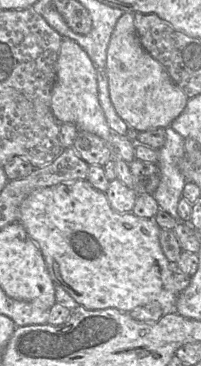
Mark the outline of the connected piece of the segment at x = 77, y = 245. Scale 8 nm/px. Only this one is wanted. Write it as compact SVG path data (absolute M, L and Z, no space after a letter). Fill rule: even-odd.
M85 179L65 181L55 186L43 188L32 193L21 205L19 222L39 247L55 284L62 286L79 305L83 306L87 310L114 308L122 312L130 312L136 307L151 302L157 302L163 309L163 315L174 311L176 299L179 293L176 291L173 283L173 265L165 257L161 249L159 243L159 230L161 228L156 224L154 218L140 218L134 215L132 211L129 213L118 213L114 211L111 208L105 193L95 189Z

